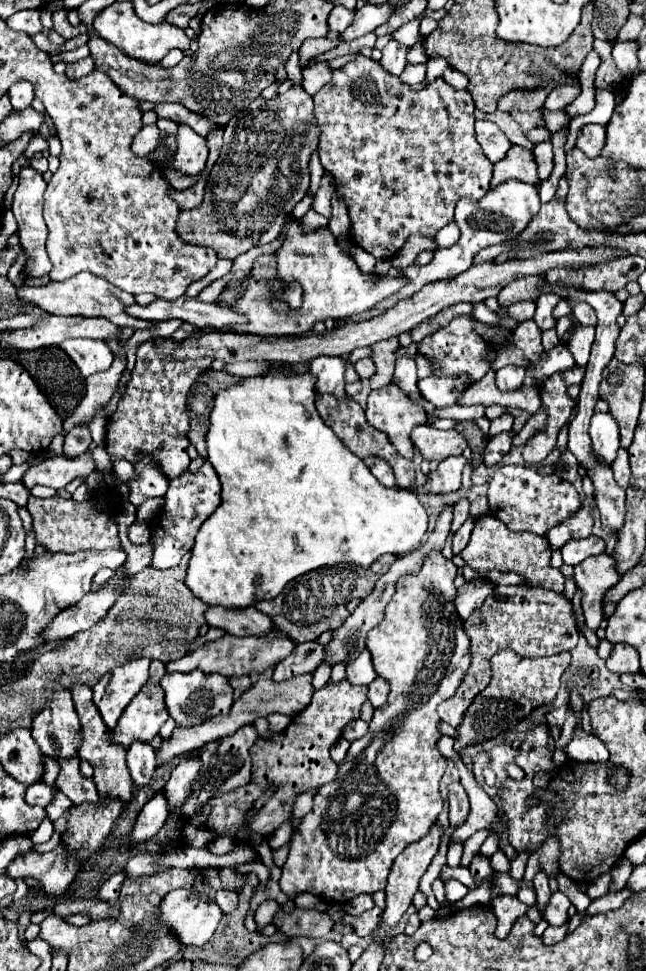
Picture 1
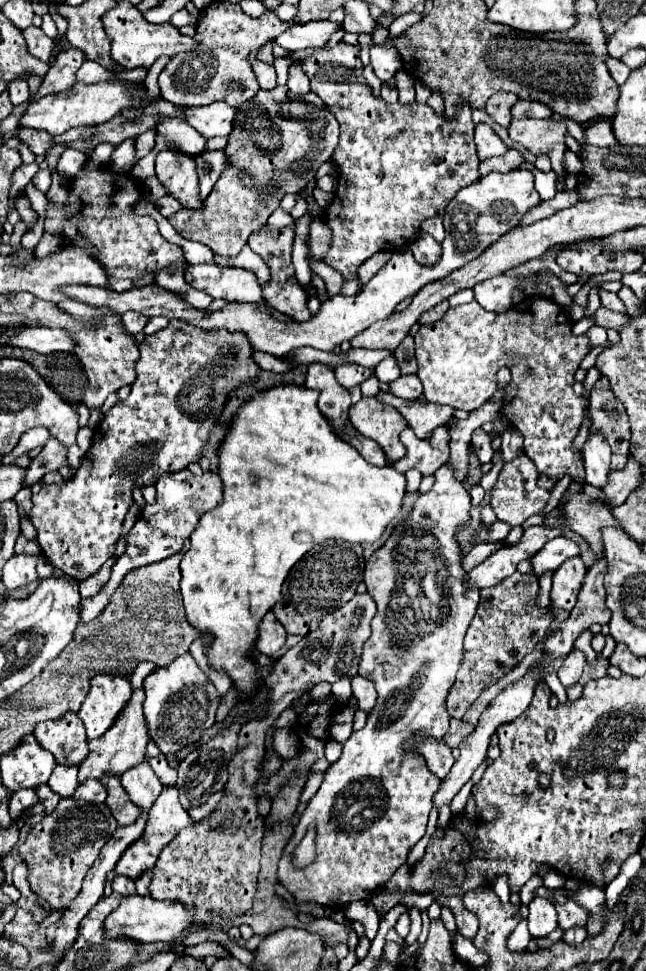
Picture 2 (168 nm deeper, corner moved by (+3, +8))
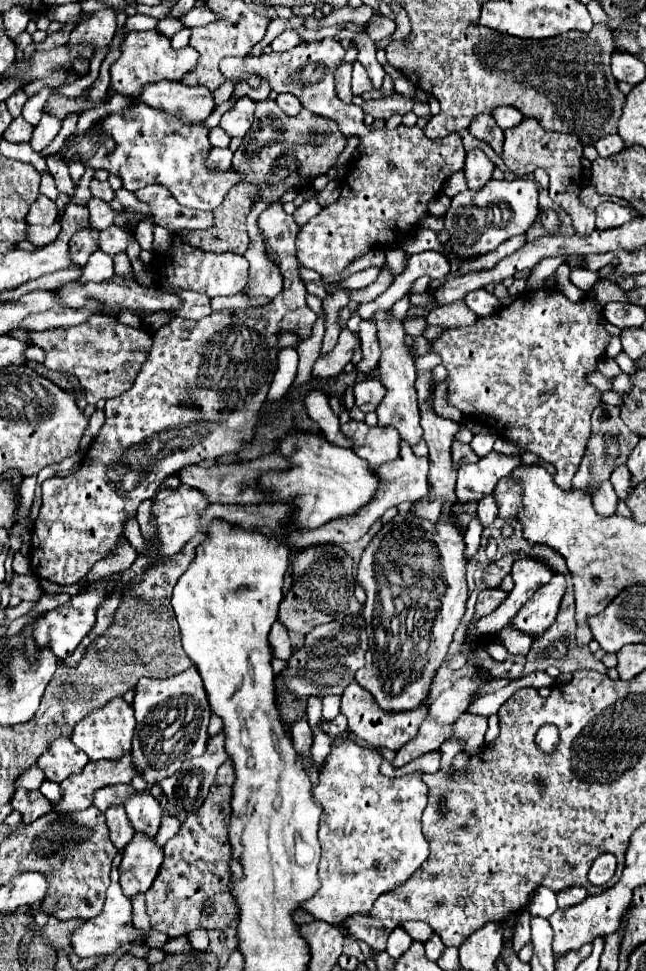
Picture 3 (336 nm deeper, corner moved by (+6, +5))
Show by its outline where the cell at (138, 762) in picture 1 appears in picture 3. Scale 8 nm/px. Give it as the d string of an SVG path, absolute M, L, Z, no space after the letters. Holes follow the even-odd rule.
M149 791L131 795L131 799L125 801L125 811L135 833L143 833L147 837L157 835L157 829L161 825L161 807Z

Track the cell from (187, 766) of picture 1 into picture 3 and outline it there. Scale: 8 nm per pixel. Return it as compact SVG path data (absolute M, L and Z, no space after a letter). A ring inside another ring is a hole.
M137 833L133 841L125 847L123 861L119 865L121 887L127 897L135 897L137 893L145 893L163 861L163 851L155 845L151 837L143 837Z

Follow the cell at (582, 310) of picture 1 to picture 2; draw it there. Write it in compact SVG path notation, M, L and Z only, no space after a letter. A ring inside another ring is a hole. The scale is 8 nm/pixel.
M600 306L596 312L594 312L594 322L602 328L614 328L614 330L620 330L622 324L628 322L628 316L626 314L618 314L618 312L612 312L604 306Z

